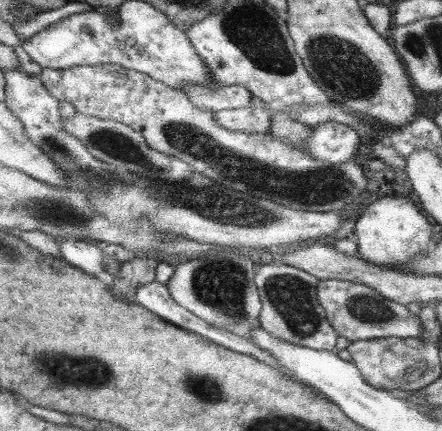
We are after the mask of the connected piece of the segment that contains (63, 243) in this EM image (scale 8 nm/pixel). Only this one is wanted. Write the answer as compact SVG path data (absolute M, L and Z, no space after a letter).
M56 239L56 242L61 258L68 264L92 276L105 271L104 255L98 246L79 239Z

